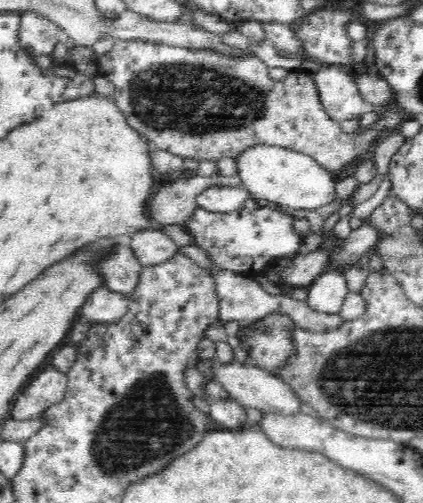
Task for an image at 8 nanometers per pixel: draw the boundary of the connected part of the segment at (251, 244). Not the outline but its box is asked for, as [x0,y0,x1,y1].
[185,206,303,274]

